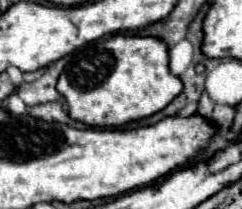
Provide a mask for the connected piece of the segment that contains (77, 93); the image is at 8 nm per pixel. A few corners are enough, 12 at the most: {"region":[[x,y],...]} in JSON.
{"region":[[164,41],[74,51],[56,89],[70,119],[120,127],[182,91]]}

